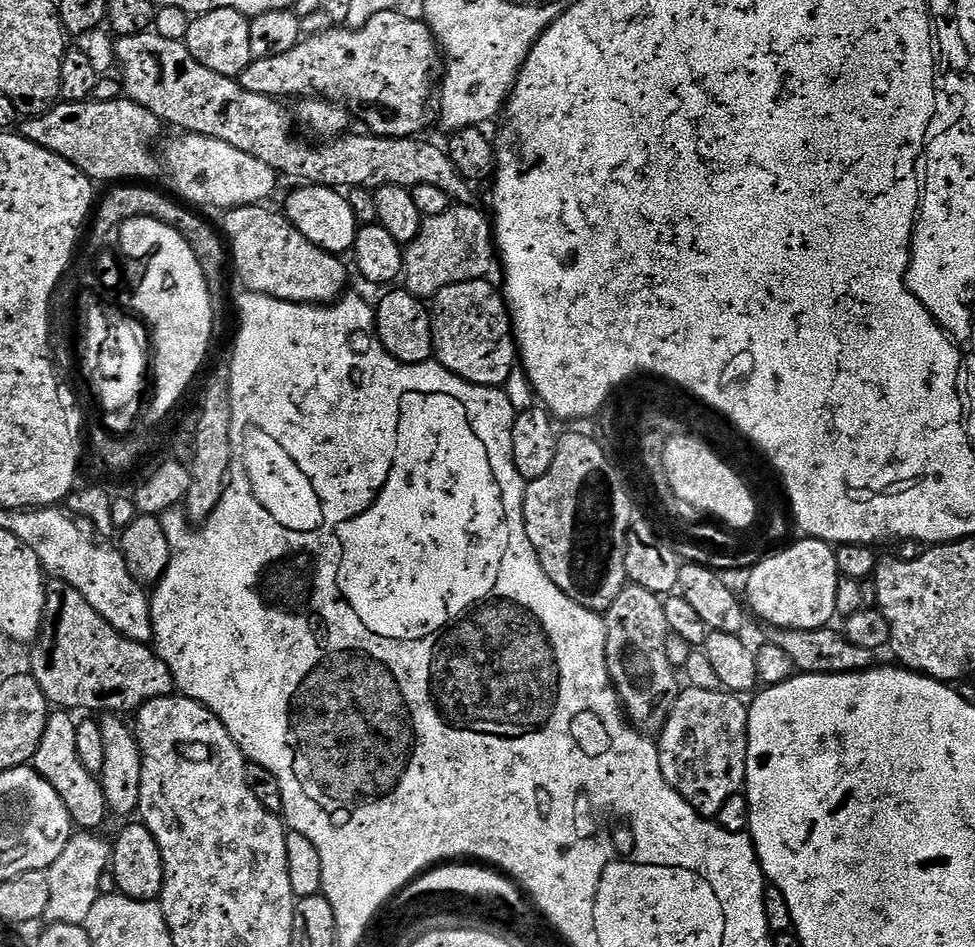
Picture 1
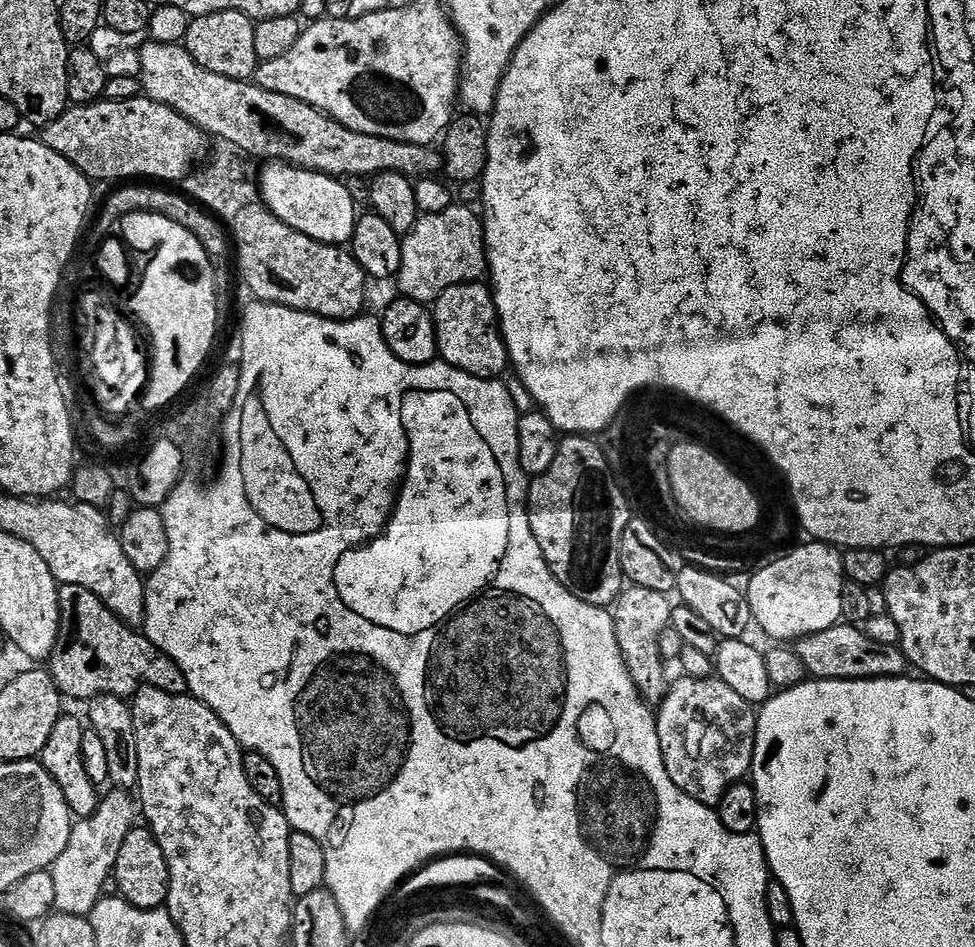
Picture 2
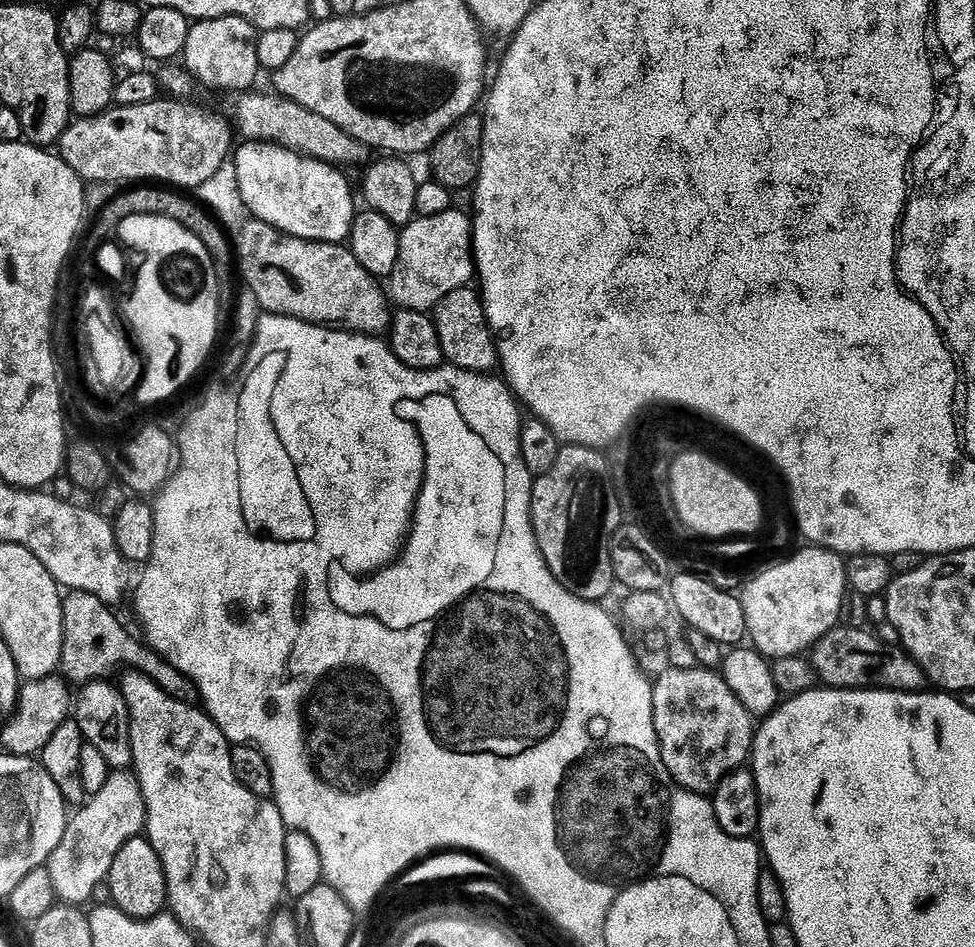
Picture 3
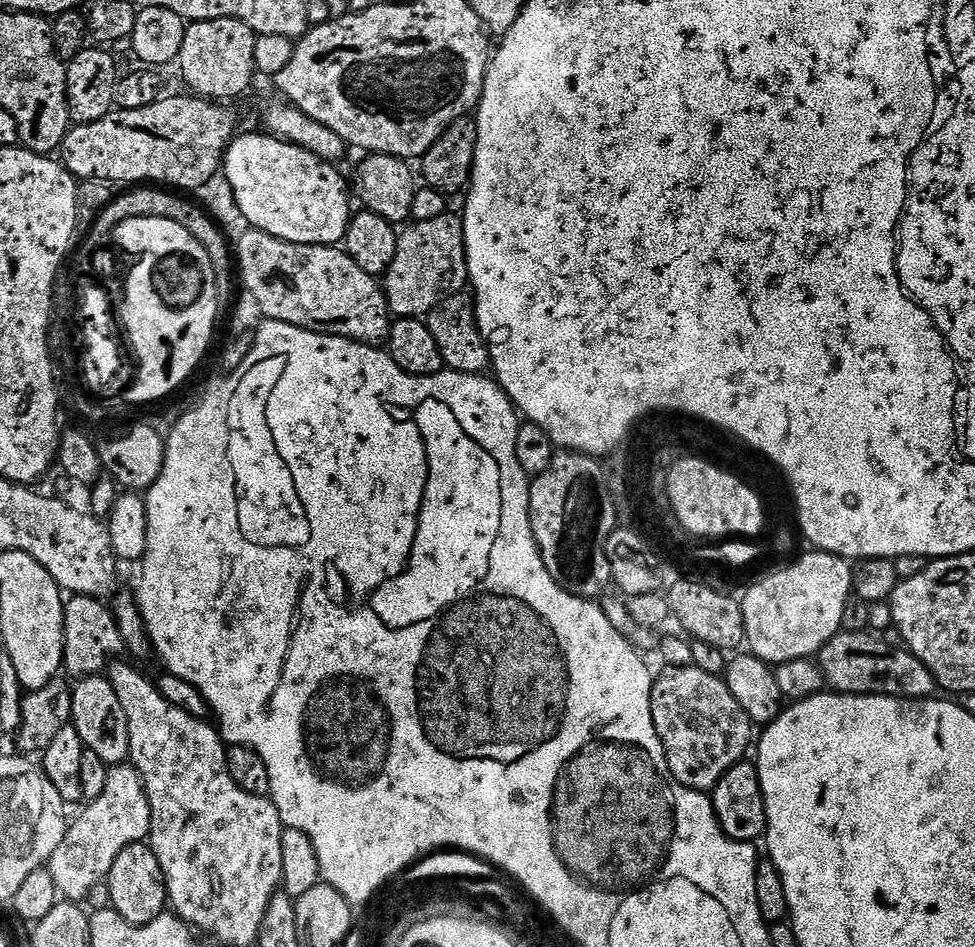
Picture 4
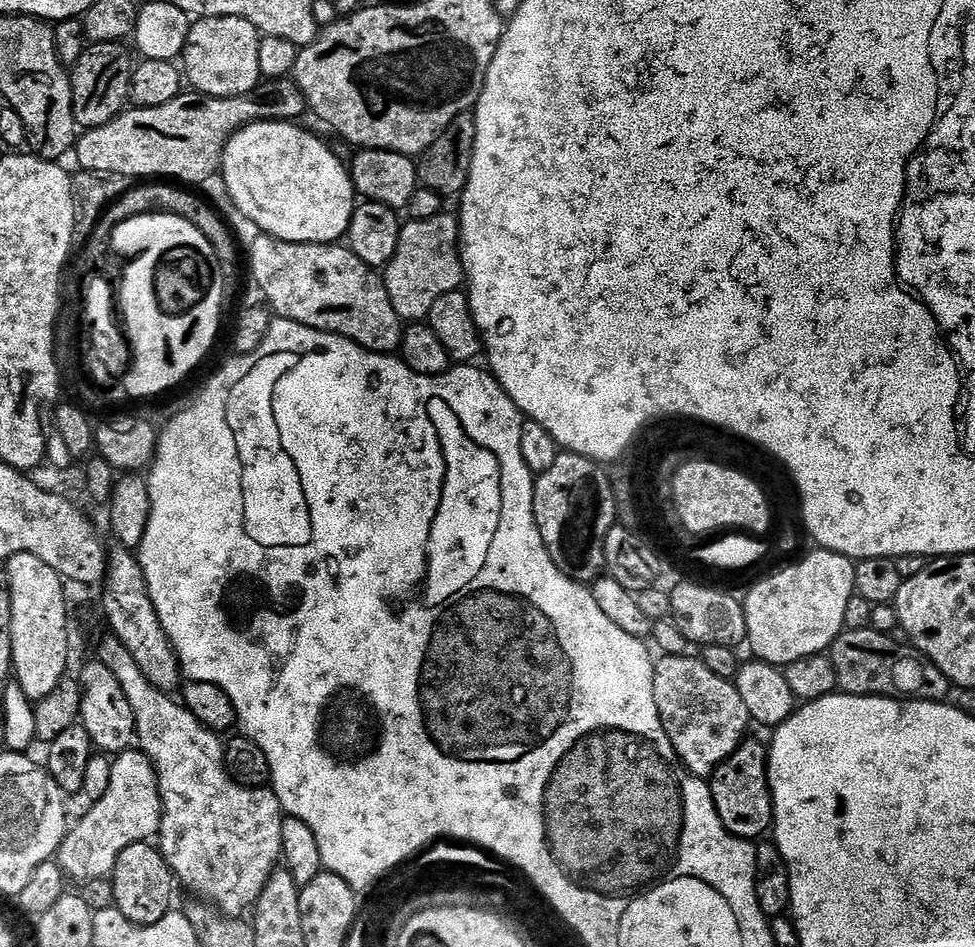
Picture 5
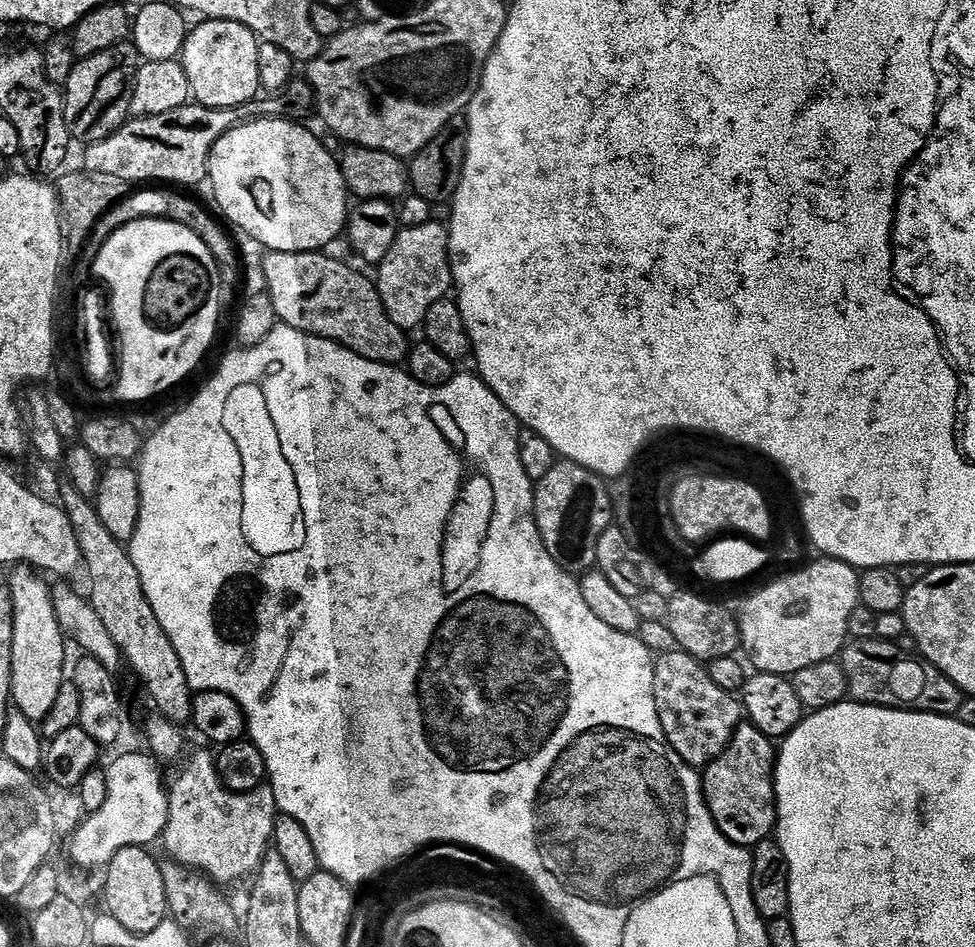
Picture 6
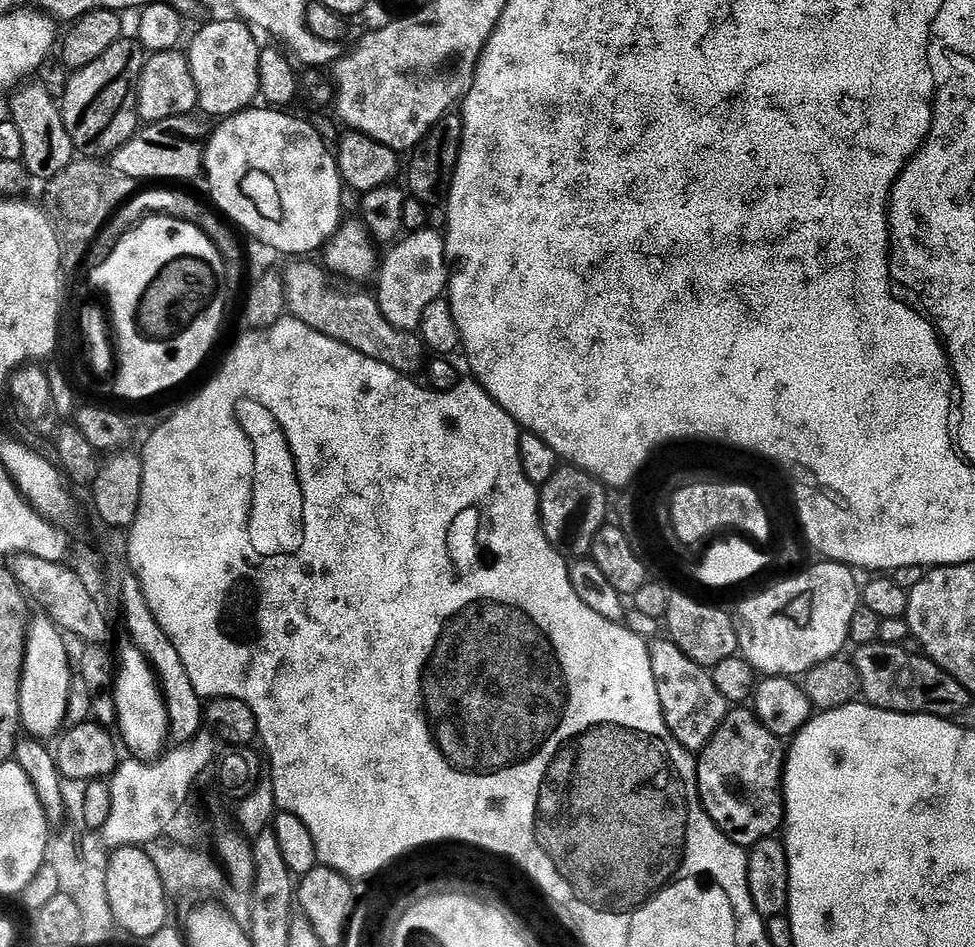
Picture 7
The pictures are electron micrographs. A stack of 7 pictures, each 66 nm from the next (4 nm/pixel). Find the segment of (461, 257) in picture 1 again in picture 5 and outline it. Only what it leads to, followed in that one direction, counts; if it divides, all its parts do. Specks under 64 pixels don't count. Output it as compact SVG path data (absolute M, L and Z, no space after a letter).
M441 214L429 220L409 219L405 228L399 229L392 260L383 269L382 292L395 319L420 322L428 309L447 292L455 292L462 284L462 265L458 253L460 227L455 215Z

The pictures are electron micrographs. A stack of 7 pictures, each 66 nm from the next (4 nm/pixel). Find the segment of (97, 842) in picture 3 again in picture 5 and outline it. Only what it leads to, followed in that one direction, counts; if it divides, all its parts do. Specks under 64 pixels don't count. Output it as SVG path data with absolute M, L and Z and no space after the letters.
M129 750L119 753L111 761L106 794L100 802L80 817L81 820L73 828L71 825L65 831L64 840L54 857L55 863L69 881L100 880L103 876L104 879L111 877L112 867L118 862L118 854L122 854L122 850L141 842L151 841L160 831L160 798L156 791L156 774L152 771L152 765L142 759L139 751Z

